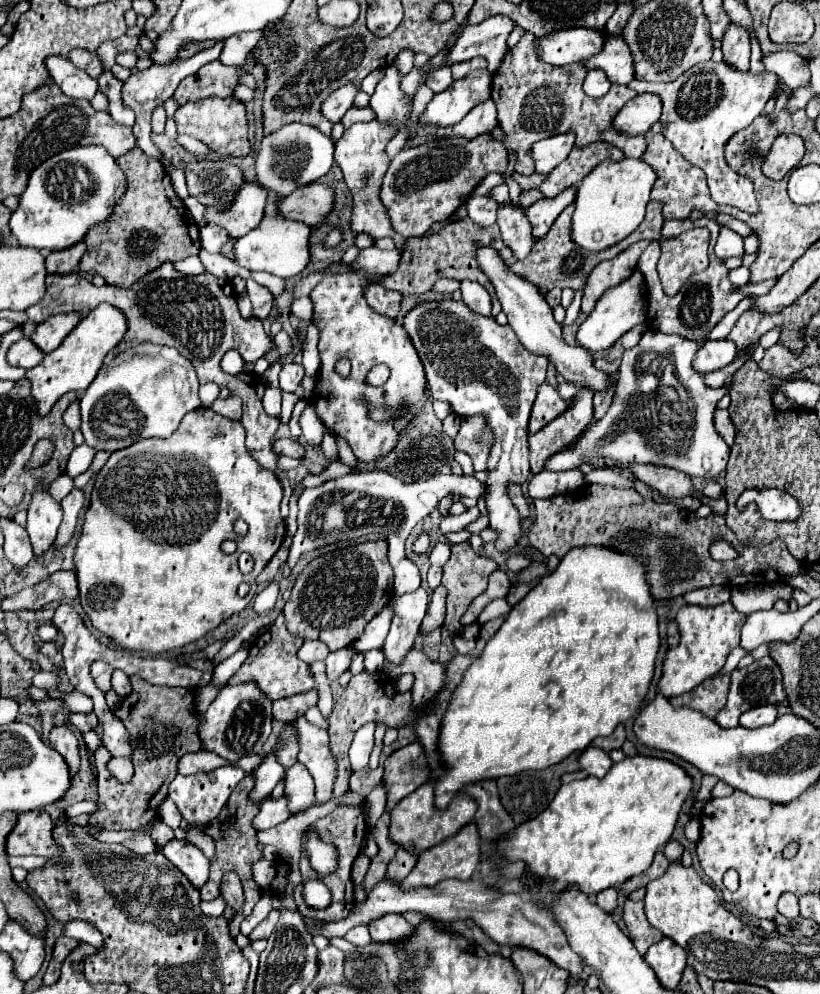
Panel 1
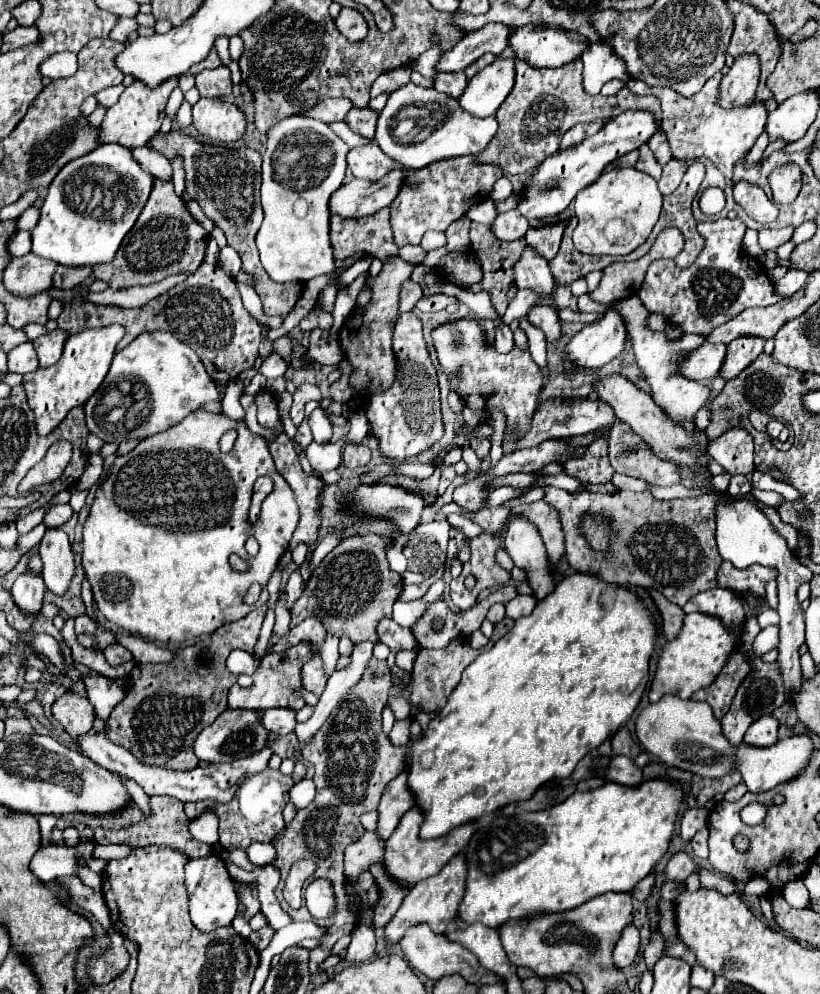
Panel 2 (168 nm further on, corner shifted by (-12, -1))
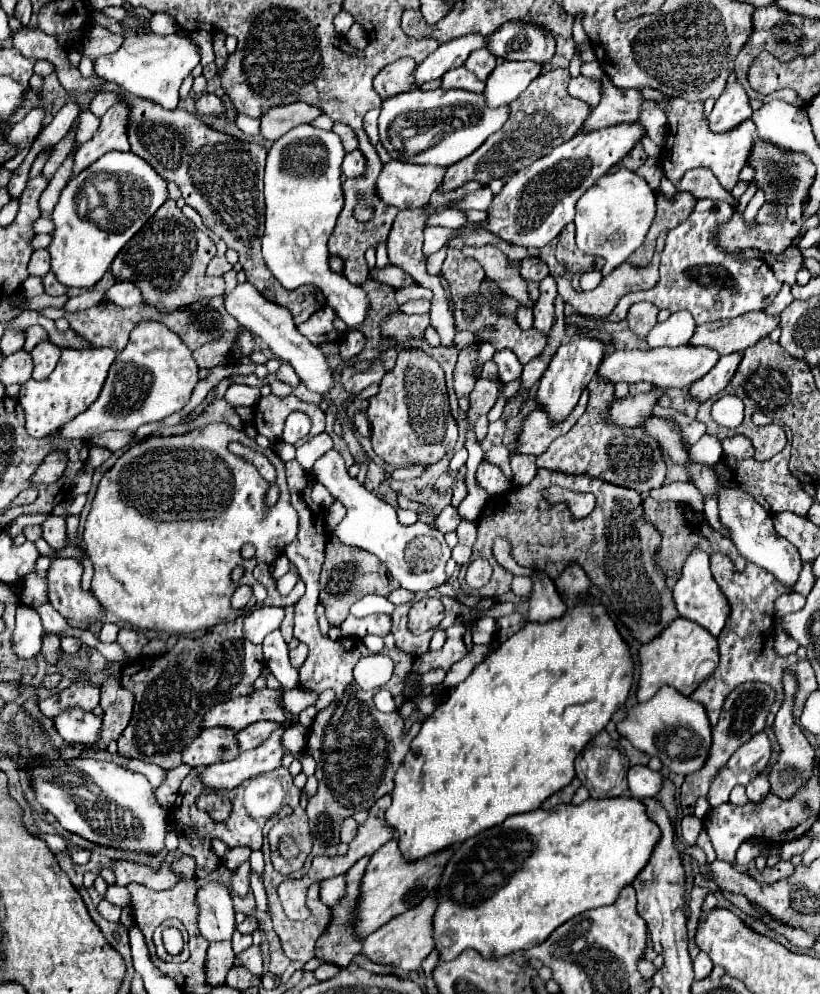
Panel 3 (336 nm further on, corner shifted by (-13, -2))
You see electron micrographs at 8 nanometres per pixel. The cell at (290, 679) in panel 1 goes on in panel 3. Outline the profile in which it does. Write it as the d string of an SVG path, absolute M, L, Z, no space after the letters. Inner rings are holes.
M261 688L261 690L255 690L255 694L251 694L251 696L239 696L239 698L225 700L225 702L213 706L213 710L209 710L209 714L205 714L201 728L223 726L223 728L231 728L231 730L239 732L259 720L271 720L271 722L281 724L281 722L285 722L285 714L283 714L281 706L277 704L277 698L281 694L283 694L283 690Z

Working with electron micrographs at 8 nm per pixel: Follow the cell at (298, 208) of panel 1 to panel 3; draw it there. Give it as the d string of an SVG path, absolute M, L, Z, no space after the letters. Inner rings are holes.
M391 160L377 178L379 198L397 208L421 208L445 178L445 166L417 166Z

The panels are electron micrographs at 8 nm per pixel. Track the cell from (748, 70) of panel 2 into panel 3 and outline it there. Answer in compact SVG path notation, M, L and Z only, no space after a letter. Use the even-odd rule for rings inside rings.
M727 84L721 98L715 102L713 112L709 114L709 128L713 132L733 130L733 126L739 126L741 122L751 118L751 106L749 98L741 84Z

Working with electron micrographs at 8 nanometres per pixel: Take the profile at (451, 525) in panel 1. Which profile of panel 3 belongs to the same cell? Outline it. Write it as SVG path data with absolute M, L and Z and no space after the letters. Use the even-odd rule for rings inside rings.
M329 450L325 456L321 456L315 466L311 468L311 474L317 482L321 482L345 508L347 516L343 522L333 530L333 534L347 546L355 546L361 550L367 550L375 554L391 572L395 580L405 590L411 592L427 592L431 588L437 588L447 582L445 564L451 556L451 550L445 544L445 538L439 530L425 522L417 522L413 526L403 526L397 520L395 508L369 492L363 484L353 480L347 470L341 454L337 450ZM413 542L413 548L411 548Z

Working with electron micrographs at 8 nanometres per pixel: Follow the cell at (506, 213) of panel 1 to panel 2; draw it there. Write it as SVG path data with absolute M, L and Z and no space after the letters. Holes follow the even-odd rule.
M530 245L524 247L524 253L522 253L520 261L516 261L512 271L514 271L514 283L520 289L530 287L542 295L548 295L554 287L554 279L548 269L548 261L544 261L544 257L540 257L540 253L534 253L534 249Z

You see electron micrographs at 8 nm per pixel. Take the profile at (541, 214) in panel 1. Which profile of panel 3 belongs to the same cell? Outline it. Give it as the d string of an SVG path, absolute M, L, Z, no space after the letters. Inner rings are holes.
M527 258L527 260L523 260L519 272L525 282L539 282L541 278L545 278L549 274L549 268L541 258Z

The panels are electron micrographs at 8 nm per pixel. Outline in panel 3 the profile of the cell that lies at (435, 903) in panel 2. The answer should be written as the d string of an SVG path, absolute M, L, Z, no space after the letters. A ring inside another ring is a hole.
M435 892L425 898L417 908L401 914L399 918L393 918L393 922L387 922L385 926L381 926L381 930L375 930L375 934L369 934L363 940L363 950L361 954L365 954L365 958L369 958L371 962L377 964L391 964L397 966L405 972L413 972L417 970L423 960L431 954L433 950L433 912L435 912Z

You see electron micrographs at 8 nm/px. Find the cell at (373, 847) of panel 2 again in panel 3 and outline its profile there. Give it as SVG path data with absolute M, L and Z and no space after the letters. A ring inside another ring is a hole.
M347 818L343 824L341 824L341 842L351 842L353 836L357 834L357 822L353 818Z

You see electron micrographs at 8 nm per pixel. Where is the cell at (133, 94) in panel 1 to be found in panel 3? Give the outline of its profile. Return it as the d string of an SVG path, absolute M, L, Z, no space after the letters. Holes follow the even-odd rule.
M115 102L105 112L95 136L89 142L81 144L79 150L75 152L71 178L75 178L79 174L79 170L85 170L85 166L91 166L93 162L97 162L97 158L101 158L105 152L113 152L113 150L129 152L127 130L125 130L127 114L129 114L129 108L123 102Z

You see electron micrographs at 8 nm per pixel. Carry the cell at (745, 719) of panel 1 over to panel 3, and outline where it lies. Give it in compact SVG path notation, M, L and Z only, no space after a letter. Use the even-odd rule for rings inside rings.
M759 732L749 742L745 742L713 778L707 794L711 808L729 802L729 792L737 784L747 786L757 774L761 774L769 762L769 756L771 748L765 732Z

